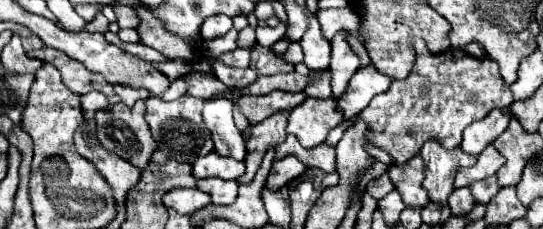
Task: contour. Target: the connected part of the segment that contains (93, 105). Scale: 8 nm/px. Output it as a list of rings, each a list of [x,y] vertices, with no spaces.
[[[100,92],[84,94],[84,96],[80,98],[80,102],[82,102],[82,110],[84,110],[84,118],[86,118],[86,120],[92,120],[92,118],[94,118],[94,114],[96,114],[98,110],[102,110],[102,108],[106,108],[106,106],[108,106],[106,96],[104,96],[104,94],[100,94]]]

